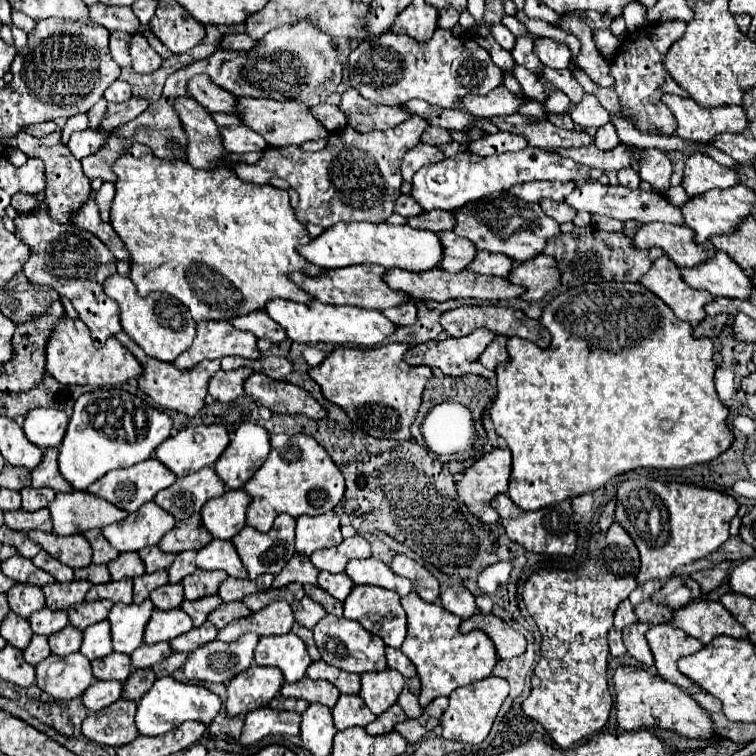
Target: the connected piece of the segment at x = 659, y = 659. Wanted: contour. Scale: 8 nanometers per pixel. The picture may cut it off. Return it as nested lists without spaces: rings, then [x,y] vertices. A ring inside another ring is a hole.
[[[672,622],[650,626],[650,630],[646,632],[646,640],[654,654],[658,674],[668,682],[678,684],[684,690],[690,688],[690,680],[678,672],[676,662],[682,656],[698,652],[702,648],[702,642],[688,636],[680,628],[672,628]]]

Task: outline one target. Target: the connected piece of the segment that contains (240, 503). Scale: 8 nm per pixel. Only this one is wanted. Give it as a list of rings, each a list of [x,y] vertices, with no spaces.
[[[228,490],[224,496],[208,500],[202,506],[202,522],[206,526],[206,530],[214,536],[214,538],[222,538],[222,540],[232,540],[244,526],[246,526],[246,510],[250,504],[250,496],[244,490]]]

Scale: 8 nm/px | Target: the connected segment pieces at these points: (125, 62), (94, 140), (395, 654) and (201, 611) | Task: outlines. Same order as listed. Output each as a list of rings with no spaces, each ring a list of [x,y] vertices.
[[[112,32],[110,34],[110,54],[120,64],[120,68],[130,66],[130,54],[128,54],[128,40],[130,36],[126,32]]]
[[[82,130],[82,132],[74,132],[68,140],[68,150],[78,158],[86,158],[90,154],[94,154],[96,150],[102,148],[102,144],[108,140],[108,134],[100,134],[96,130]]]
[[[386,648],[386,658],[388,658],[388,668],[398,670],[404,678],[414,678],[416,676],[416,666],[400,650]]]
[[[214,594],[214,596],[204,596],[204,598],[198,598],[198,600],[192,600],[192,602],[188,602],[188,600],[184,600],[182,604],[180,604],[180,608],[192,618],[192,622],[194,622],[194,626],[200,626],[202,622],[206,622],[206,618],[208,618],[208,614],[214,610],[214,608],[218,608],[222,604],[222,598],[218,596],[218,594]]]

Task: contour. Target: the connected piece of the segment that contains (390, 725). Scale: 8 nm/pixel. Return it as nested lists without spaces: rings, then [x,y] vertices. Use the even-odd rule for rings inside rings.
[[[394,704],[394,706],[388,708],[386,712],[382,712],[374,722],[370,722],[370,724],[366,726],[366,730],[368,730],[368,734],[374,734],[374,736],[378,736],[378,734],[388,734],[390,730],[394,730],[394,726],[396,726],[398,722],[404,722],[404,720],[406,720],[404,710],[402,710],[398,704]]]

